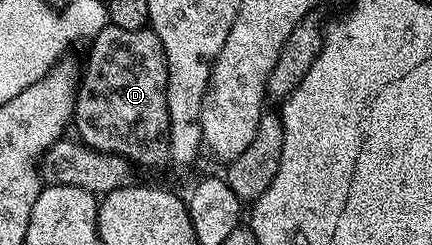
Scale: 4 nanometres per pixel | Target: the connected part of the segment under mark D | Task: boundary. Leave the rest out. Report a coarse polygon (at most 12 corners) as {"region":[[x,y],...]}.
{"region":[[99,27],[74,97],[77,139],[170,160],[166,55],[149,27]]}

